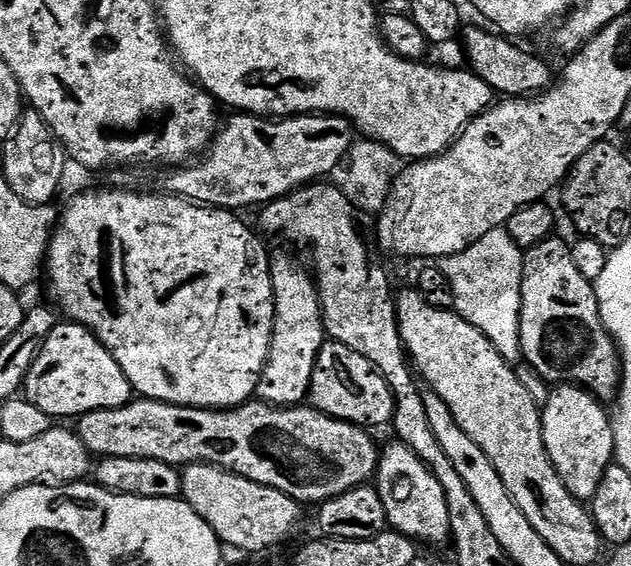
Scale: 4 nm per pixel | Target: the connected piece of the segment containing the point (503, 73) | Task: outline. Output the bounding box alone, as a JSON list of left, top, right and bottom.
[461,26,553,97]

